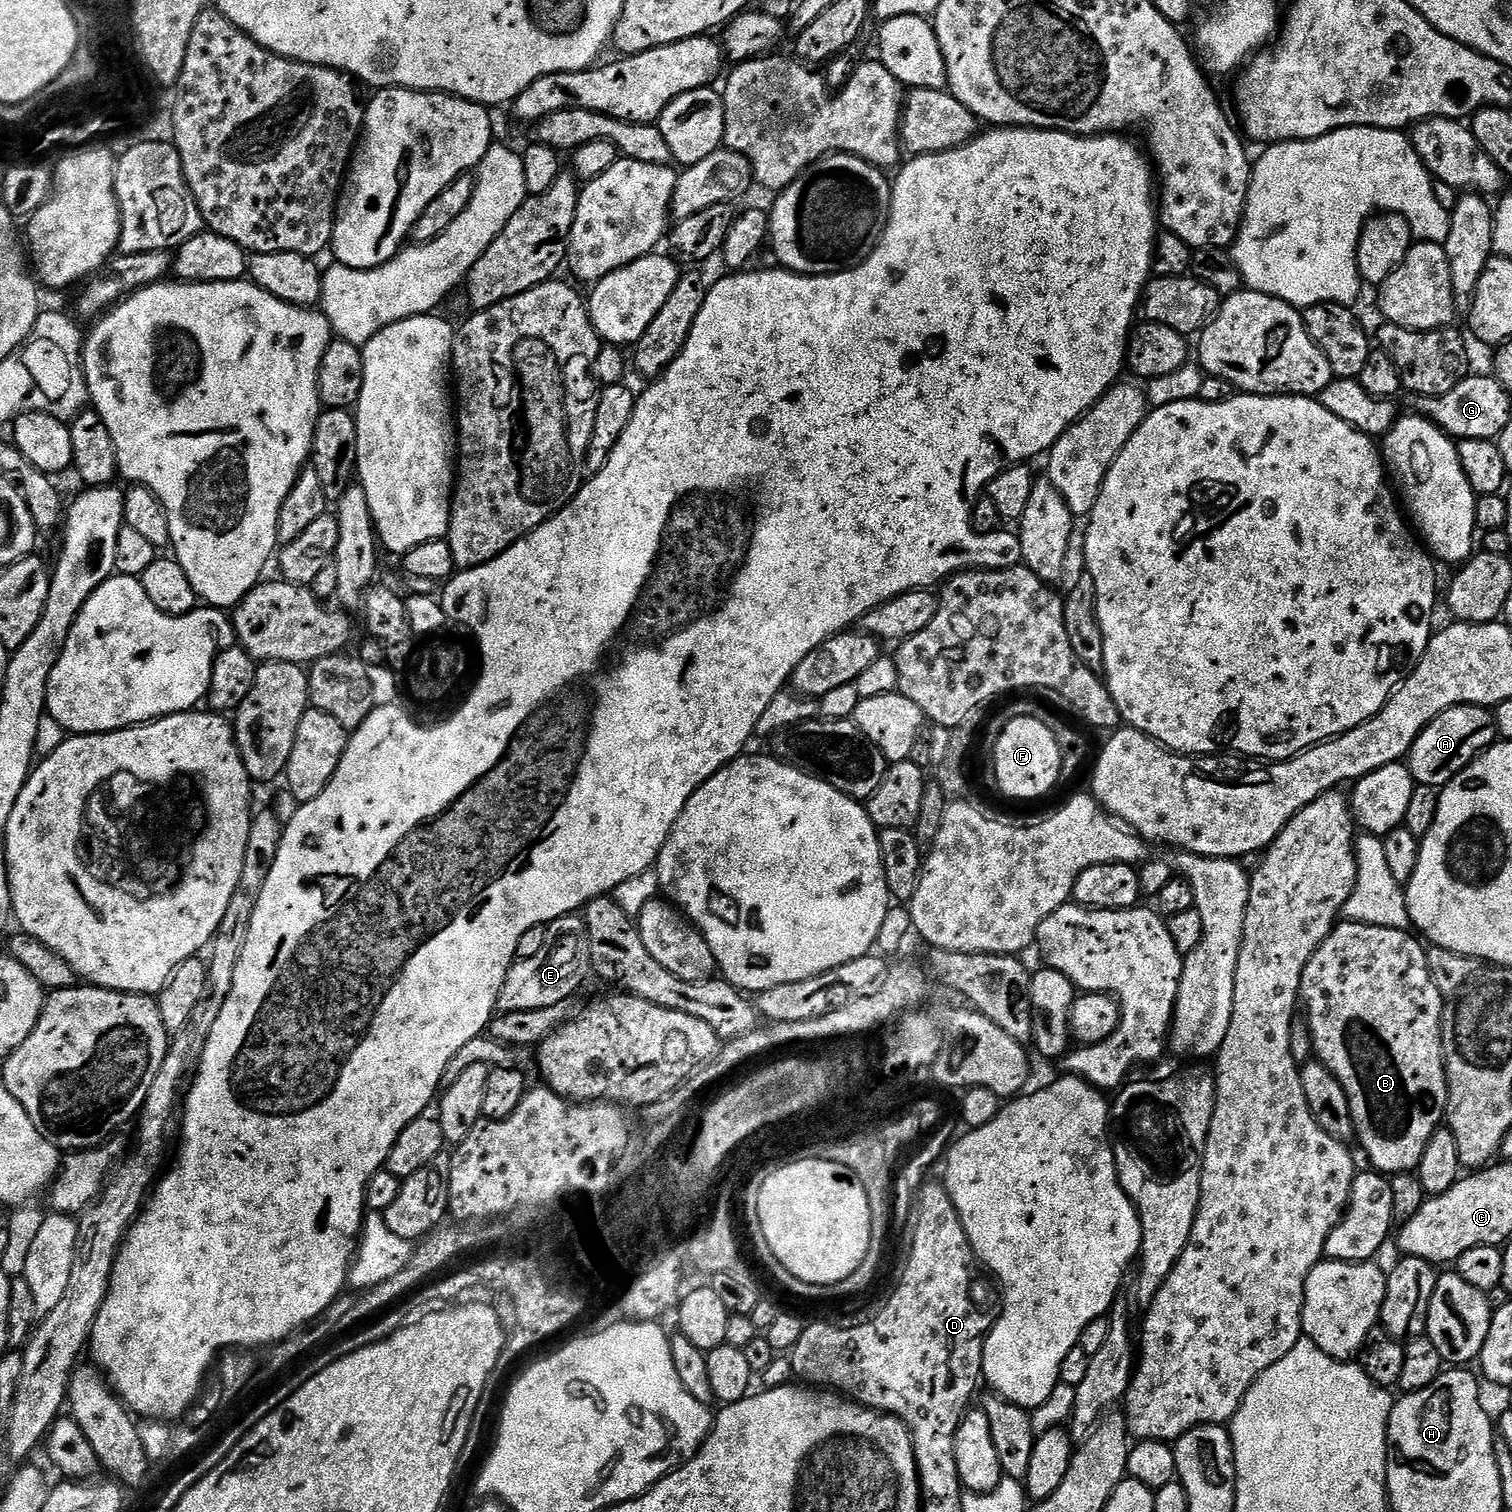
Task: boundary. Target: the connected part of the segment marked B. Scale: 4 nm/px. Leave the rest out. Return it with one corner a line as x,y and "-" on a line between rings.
1351,922
1337,923
1330,935
1320,943
1318,950
1314,950
1310,962
1306,962
1306,970
1302,970
1300,1000
1303,1011
1304,1008
1308,1011
1306,1019
1309,1033
1312,1035
1312,1051
1315,1059
1319,1063
1325,1064
1338,1078
1338,1082
1342,1082
1342,1090
1346,1090
1346,1098
1350,1102
1350,1114
1356,1127
1355,1139
1360,1140
1361,1146
1364,1147
1364,1152
1368,1155
1369,1162
1372,1163
1369,1165
1381,1174
1399,1174
1401,1172
1415,1173
1416,1167
1420,1164
1418,1175
1425,1193
1428,1196
1446,1194
1446,1190
1450,1190
1450,1186
1454,1186
1457,1180
1461,1179
1462,1169
1458,1158
1458,1141
1454,1138
1451,1128
1442,1126
1448,1111
1448,1079
1444,1069
1443,1025
1446,998
1438,990
1438,986
1434,986
1434,978
1430,974
1430,966
1428,965
1428,948
1411,931
1402,928
1387,928
1386,926
1370,926
1369,924
1353,924

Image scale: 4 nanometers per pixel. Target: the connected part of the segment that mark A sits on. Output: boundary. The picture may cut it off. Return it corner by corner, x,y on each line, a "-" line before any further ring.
1455,704
1452,708
1431,720
1406,757
1407,768
1416,784
1437,790
1449,784
1463,768
1475,760
1481,752
1497,743
1495,715
1479,704

